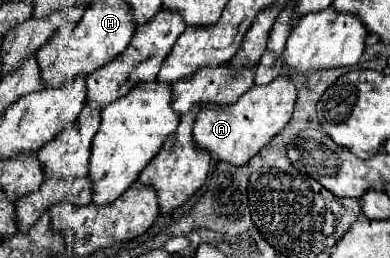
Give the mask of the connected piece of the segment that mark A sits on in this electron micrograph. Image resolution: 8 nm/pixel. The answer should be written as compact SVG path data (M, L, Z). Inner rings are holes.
M282 75L270 85L264 87L254 85L234 105L226 109L202 109L196 117L192 133L196 147L210 153L214 161L230 163L234 167L248 165L250 159L256 157L272 141L272 137L276 137L290 121L294 101L296 101L296 87L286 75Z

